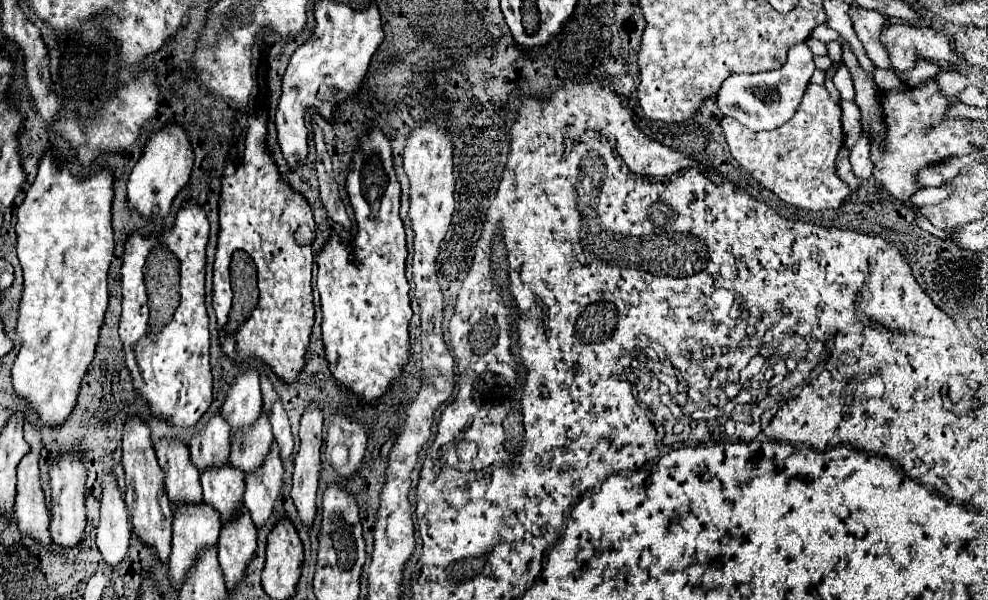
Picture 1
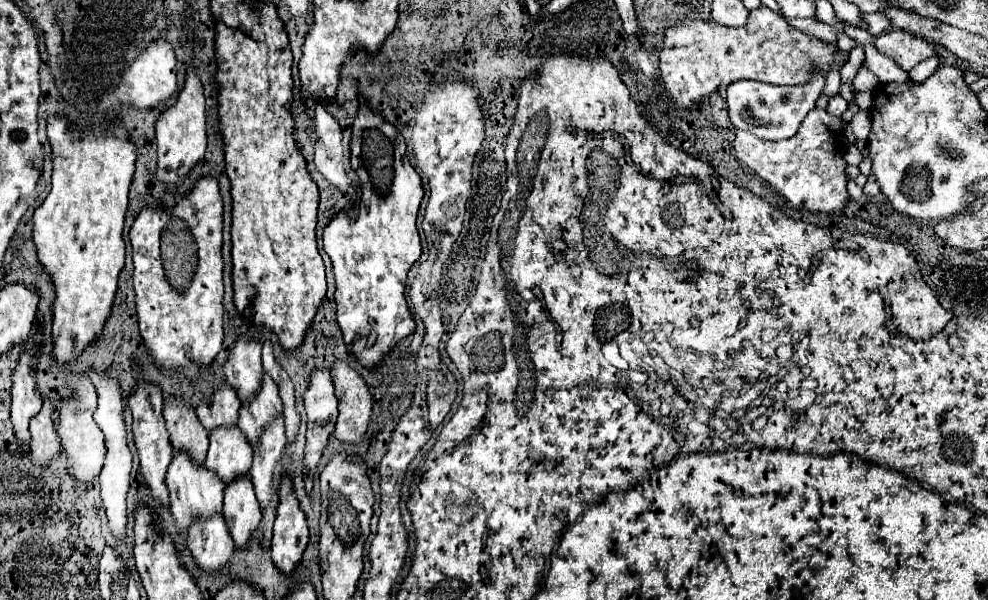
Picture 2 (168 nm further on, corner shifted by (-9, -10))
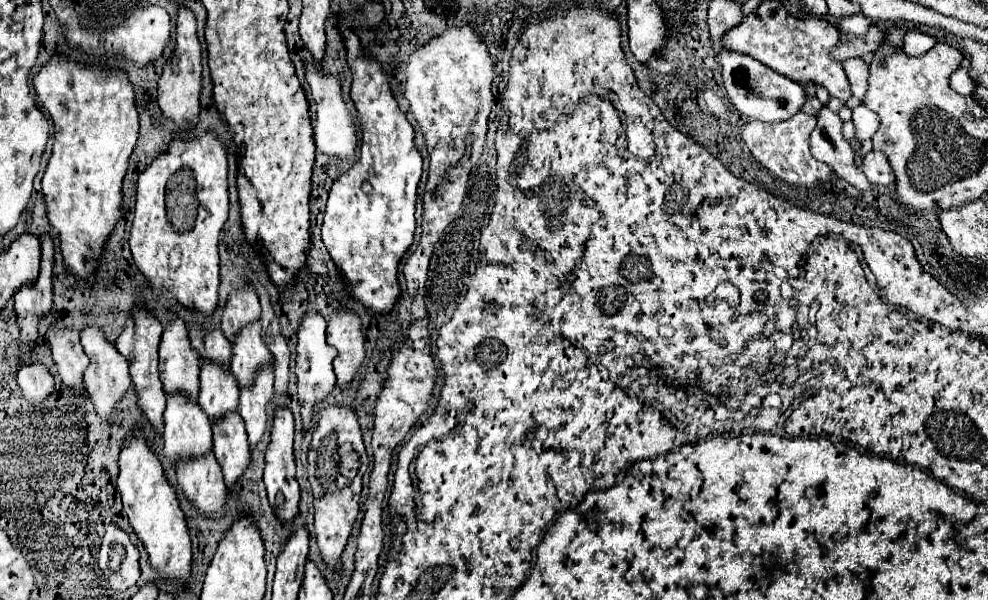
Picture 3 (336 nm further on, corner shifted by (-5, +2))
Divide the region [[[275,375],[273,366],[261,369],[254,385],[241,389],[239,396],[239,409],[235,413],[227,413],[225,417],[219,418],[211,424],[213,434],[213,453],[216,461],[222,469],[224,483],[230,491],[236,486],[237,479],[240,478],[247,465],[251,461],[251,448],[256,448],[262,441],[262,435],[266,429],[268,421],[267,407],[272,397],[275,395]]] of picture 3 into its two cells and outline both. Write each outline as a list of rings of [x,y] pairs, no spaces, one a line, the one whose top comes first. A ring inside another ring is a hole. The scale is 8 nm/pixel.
[[[273,366],[261,369],[254,385],[241,389],[239,396],[239,409],[237,413],[243,419],[251,448],[256,448],[262,441],[262,435],[268,421],[267,407],[275,395],[275,375]]]
[[[227,413],[211,424],[213,434],[213,453],[222,469],[224,483],[230,491],[236,486],[247,465],[251,461],[251,447],[245,424],[239,413]]]

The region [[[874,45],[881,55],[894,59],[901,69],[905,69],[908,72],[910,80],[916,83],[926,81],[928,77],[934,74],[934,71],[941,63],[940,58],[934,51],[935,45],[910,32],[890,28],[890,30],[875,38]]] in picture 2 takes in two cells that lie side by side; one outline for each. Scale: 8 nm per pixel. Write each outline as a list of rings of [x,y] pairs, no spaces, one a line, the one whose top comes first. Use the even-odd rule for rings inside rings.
[[[893,28],[878,35],[874,45],[881,55],[894,59],[900,68],[905,69],[906,72],[909,72],[928,57],[937,56],[933,43],[910,32]]]
[[[938,56],[928,57],[925,61],[918,63],[908,72],[909,78],[911,81],[916,83],[923,83],[934,74],[936,68],[941,63],[941,60]]]

